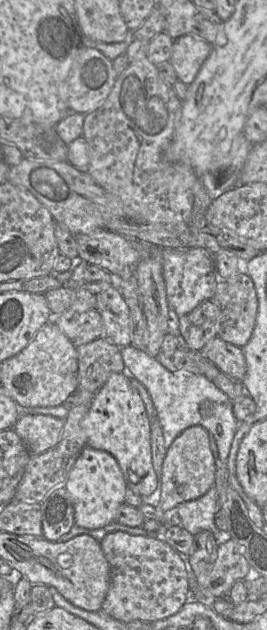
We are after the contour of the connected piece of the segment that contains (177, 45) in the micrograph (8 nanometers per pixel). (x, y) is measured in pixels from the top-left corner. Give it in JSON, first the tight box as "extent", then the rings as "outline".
{"extent":[170,34,213,85],"outline":[[[192,34],[174,40],[170,62],[179,80],[190,85],[197,77],[213,46],[205,39]]]}

